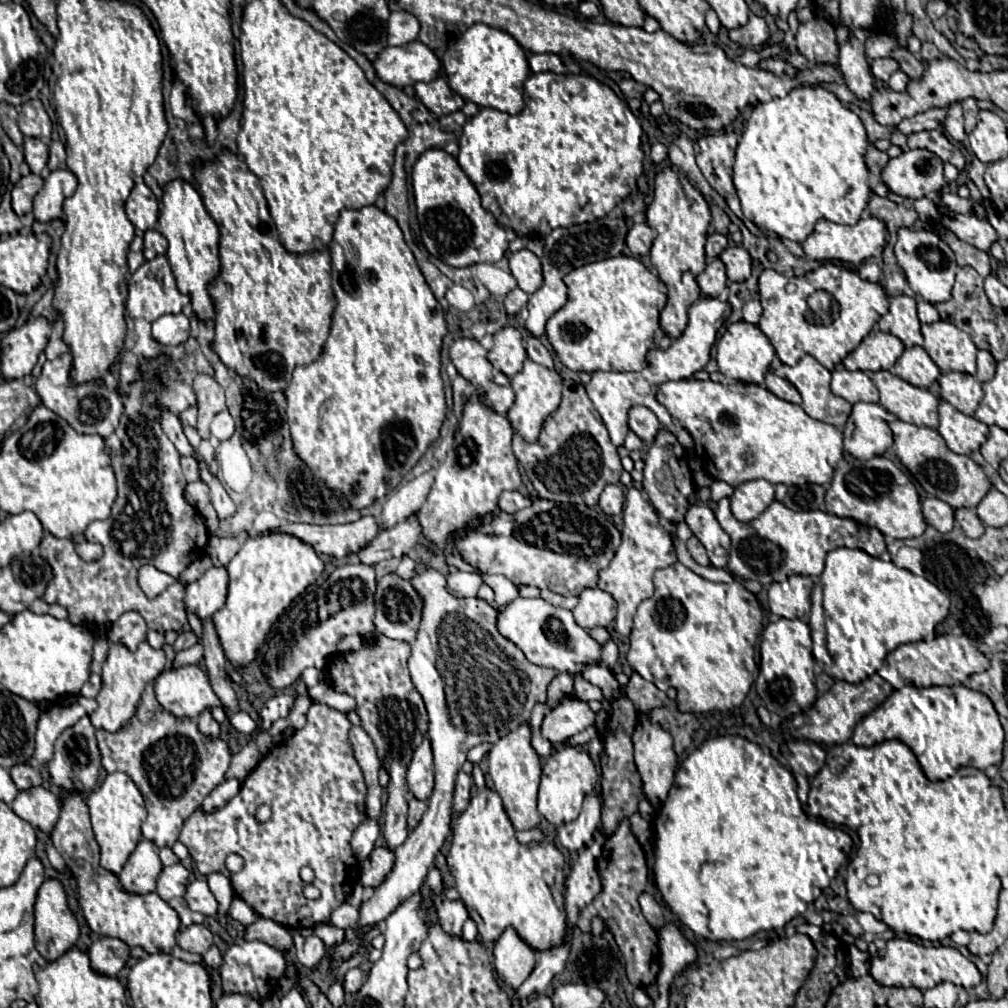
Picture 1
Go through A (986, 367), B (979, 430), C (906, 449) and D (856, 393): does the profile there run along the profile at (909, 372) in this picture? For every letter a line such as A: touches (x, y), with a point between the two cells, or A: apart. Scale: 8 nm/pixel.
A: apart
B: apart
C: apart
D: apart

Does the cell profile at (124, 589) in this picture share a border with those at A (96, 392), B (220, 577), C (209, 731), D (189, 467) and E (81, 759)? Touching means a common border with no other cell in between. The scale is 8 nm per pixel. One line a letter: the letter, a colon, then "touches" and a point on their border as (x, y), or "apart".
A: touches (121, 414)
B: touches (183, 600)
C: apart
D: touches (181, 469)
E: apart

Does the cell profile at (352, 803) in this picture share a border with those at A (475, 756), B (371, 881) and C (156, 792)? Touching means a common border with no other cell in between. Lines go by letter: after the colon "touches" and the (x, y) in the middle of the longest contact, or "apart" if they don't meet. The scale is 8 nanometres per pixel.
A: apart
B: touches (358, 872)
C: touches (186, 819)

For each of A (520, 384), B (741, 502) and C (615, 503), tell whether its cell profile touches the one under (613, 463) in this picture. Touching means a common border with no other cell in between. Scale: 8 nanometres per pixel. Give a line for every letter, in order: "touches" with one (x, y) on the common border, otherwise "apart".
A: touches (544, 421)
B: apart
C: touches (603, 490)

